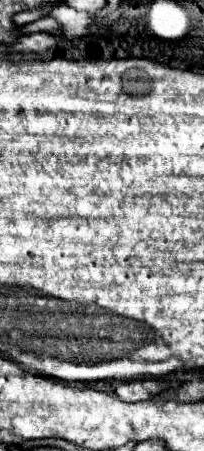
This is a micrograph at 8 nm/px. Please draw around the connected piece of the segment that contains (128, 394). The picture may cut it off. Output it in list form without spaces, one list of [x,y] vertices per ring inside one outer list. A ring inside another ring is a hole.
[[[137,380],[119,384],[115,392],[125,402],[141,402],[141,400],[151,400],[153,398],[153,394],[149,394],[145,388],[141,388],[141,384]]]

